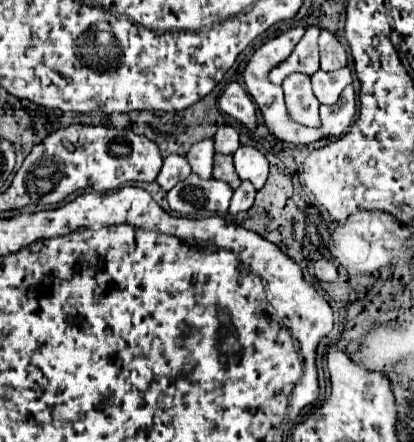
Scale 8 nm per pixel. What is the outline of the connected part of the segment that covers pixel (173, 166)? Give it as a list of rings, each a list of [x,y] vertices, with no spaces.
[[[173,154],[173,156],[167,156],[163,160],[163,168],[161,168],[159,176],[157,176],[157,184],[167,192],[177,182],[185,180],[189,174],[191,174],[191,168],[187,164],[187,158]]]

